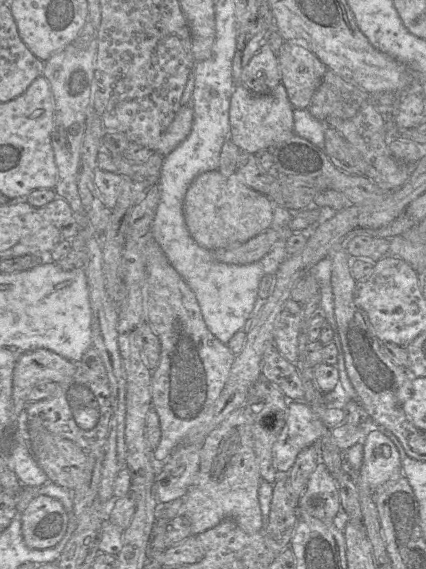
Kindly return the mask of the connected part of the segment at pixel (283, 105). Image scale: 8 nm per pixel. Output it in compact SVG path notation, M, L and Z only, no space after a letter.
M238 83L233 90L230 101L230 139L241 151L250 154L255 155L260 151L267 150L280 139L294 133L293 111L294 108L282 83L264 95L253 94L245 86Z

